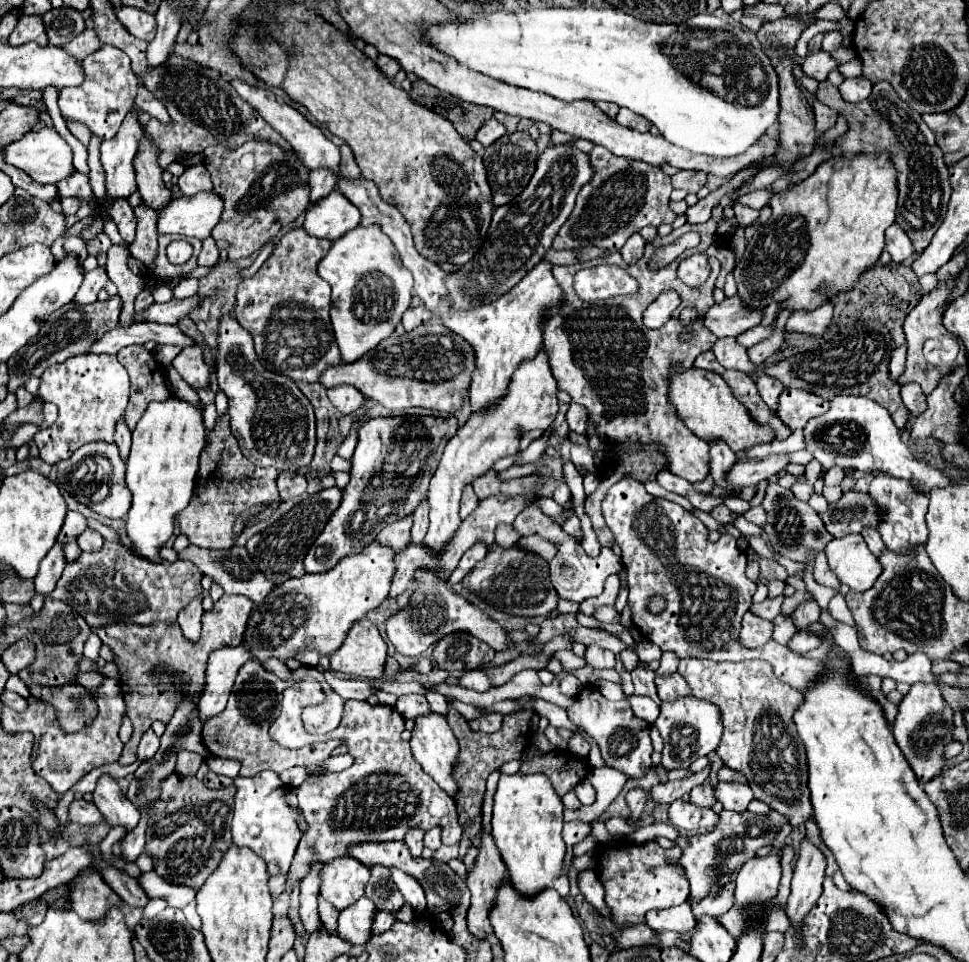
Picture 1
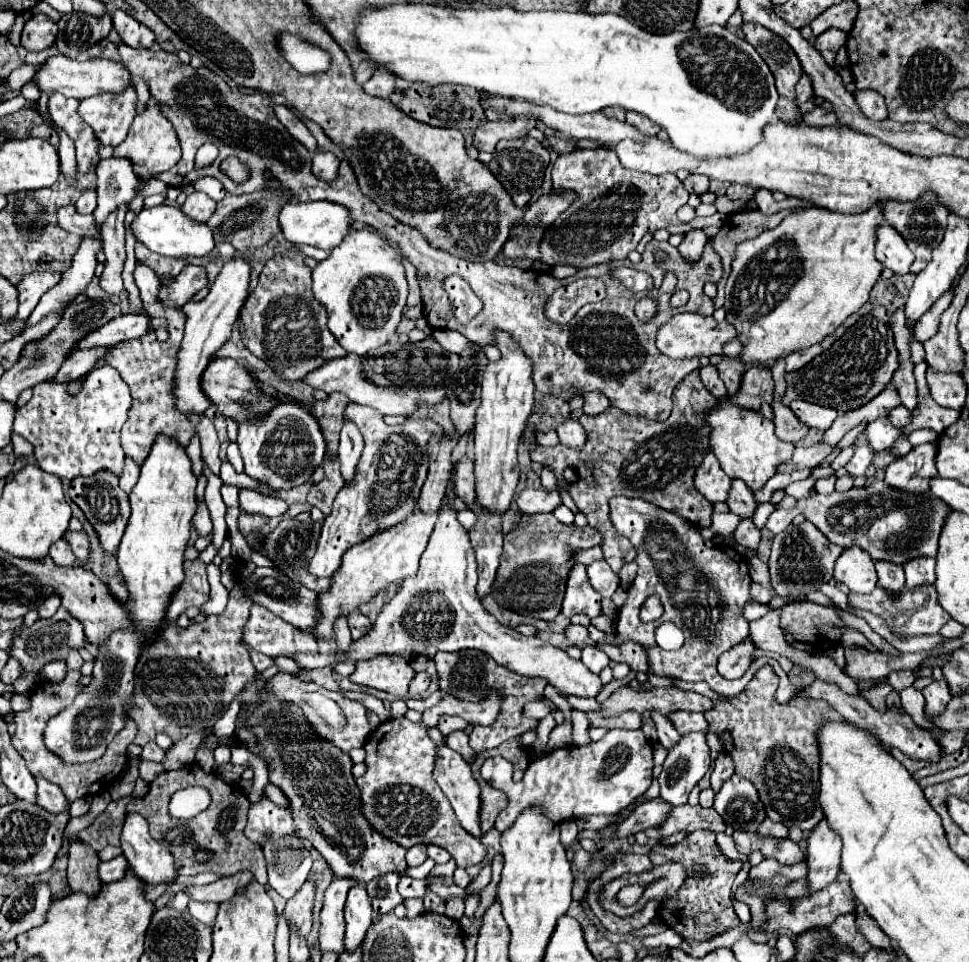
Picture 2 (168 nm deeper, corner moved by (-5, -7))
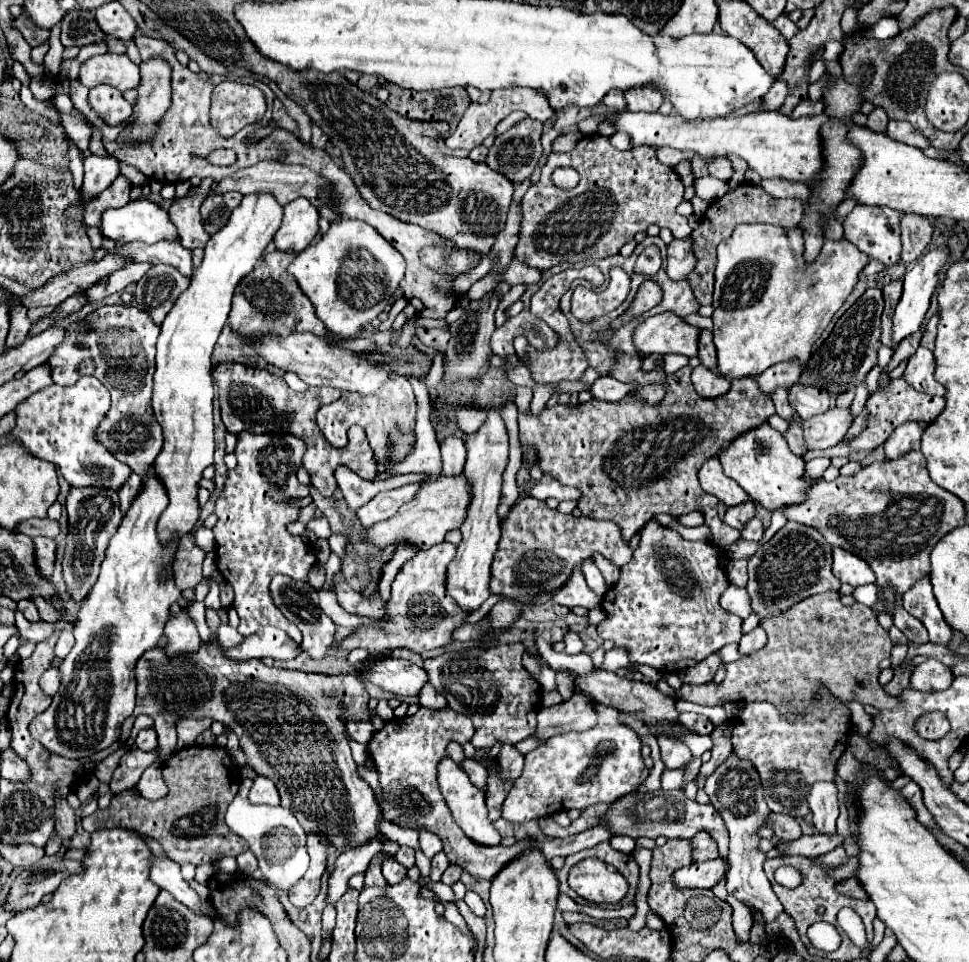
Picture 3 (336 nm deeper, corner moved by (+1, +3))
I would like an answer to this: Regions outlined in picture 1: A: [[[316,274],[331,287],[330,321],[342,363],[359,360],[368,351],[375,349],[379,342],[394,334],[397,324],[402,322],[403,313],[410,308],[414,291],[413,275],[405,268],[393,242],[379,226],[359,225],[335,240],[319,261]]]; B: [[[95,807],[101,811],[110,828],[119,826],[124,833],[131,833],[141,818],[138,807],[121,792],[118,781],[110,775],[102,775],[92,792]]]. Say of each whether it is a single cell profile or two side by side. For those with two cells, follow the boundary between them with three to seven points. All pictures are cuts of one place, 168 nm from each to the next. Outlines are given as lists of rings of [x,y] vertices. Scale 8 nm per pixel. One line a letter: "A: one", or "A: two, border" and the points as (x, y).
A: one
B: one

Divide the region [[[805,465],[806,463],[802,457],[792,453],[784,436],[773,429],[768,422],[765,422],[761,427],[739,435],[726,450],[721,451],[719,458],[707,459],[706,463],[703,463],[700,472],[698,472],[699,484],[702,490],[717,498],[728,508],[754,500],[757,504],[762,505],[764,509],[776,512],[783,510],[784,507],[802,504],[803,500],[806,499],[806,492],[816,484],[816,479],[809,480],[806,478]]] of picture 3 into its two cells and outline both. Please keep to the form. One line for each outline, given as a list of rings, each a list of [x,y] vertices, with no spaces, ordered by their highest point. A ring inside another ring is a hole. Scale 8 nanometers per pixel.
[[[768,422],[739,435],[726,450],[721,451],[719,460],[726,476],[734,479],[751,500],[771,512],[802,504],[806,492],[817,482],[806,478],[804,459],[792,453],[784,436]]]
[[[719,458],[707,459],[698,472],[698,477],[701,489],[717,498],[728,508],[751,502],[746,491],[734,479],[726,476]]]

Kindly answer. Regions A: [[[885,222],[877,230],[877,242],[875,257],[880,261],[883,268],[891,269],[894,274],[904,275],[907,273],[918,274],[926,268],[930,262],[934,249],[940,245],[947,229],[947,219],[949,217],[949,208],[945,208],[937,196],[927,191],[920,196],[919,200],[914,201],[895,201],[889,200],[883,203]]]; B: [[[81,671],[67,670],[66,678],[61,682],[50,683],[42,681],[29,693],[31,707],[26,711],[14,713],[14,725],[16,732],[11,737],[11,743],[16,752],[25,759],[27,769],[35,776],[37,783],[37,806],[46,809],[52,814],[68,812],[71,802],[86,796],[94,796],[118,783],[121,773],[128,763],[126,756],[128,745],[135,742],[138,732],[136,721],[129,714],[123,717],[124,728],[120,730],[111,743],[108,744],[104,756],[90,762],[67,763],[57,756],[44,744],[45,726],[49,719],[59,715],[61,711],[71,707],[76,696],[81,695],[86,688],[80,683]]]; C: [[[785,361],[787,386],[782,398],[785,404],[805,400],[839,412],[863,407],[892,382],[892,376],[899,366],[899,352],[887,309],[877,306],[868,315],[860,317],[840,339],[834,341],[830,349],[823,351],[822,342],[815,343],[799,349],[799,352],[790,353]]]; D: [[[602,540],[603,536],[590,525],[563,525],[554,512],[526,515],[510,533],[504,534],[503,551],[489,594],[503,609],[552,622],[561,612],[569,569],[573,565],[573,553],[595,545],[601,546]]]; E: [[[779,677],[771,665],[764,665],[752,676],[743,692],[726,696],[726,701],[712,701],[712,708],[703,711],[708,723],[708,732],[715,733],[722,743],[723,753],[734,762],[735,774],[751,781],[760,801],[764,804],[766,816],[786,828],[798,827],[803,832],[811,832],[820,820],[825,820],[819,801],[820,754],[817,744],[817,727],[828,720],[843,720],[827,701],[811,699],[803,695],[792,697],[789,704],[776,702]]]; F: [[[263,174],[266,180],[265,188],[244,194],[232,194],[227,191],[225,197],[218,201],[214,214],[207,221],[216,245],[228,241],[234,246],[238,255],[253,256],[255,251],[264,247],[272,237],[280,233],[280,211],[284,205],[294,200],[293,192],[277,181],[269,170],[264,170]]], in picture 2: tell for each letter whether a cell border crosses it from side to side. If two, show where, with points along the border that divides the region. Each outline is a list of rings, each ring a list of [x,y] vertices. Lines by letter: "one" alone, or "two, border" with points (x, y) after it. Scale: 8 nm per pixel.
A: two, border (885, 222), (890, 224), (905, 240), (907, 247), (914, 255), (909, 271)
B: two, border (36, 777), (40, 776), (53, 782), (64, 792), (64, 795), (70, 802)
C: two, border (823, 352), (817, 354), (802, 367), (786, 372)
D: one
E: one
F: one

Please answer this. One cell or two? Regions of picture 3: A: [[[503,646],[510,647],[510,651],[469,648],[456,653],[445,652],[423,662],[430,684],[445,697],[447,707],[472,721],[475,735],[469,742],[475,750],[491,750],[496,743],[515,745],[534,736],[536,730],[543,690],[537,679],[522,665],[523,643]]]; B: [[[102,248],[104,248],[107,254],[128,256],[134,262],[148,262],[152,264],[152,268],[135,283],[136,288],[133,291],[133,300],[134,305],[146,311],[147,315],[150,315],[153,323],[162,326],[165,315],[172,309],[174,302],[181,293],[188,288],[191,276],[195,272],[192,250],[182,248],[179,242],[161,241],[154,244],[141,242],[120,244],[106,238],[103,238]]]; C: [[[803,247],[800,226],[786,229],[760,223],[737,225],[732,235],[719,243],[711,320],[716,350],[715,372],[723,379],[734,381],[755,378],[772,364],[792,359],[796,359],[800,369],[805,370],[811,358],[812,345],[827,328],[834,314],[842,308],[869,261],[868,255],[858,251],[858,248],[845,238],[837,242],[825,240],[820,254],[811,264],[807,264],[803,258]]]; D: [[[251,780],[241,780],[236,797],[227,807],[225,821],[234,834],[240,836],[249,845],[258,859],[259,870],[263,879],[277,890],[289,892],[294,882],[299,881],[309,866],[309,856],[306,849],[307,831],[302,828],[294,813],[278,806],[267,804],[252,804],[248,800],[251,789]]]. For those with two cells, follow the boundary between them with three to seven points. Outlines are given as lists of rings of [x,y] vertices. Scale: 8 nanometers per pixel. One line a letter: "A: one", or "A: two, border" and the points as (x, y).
A: one
B: two, border (152, 266), (159, 263), (170, 264), (190, 278)
C: one
D: one

